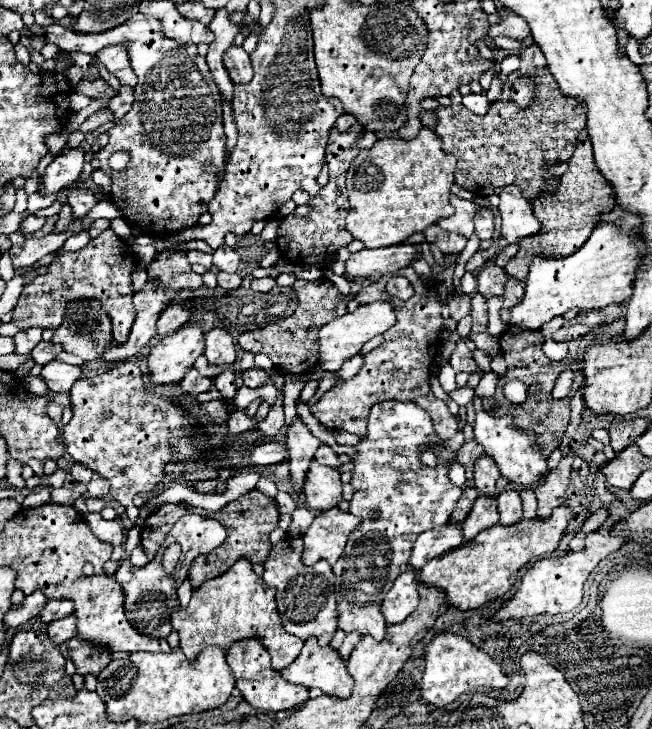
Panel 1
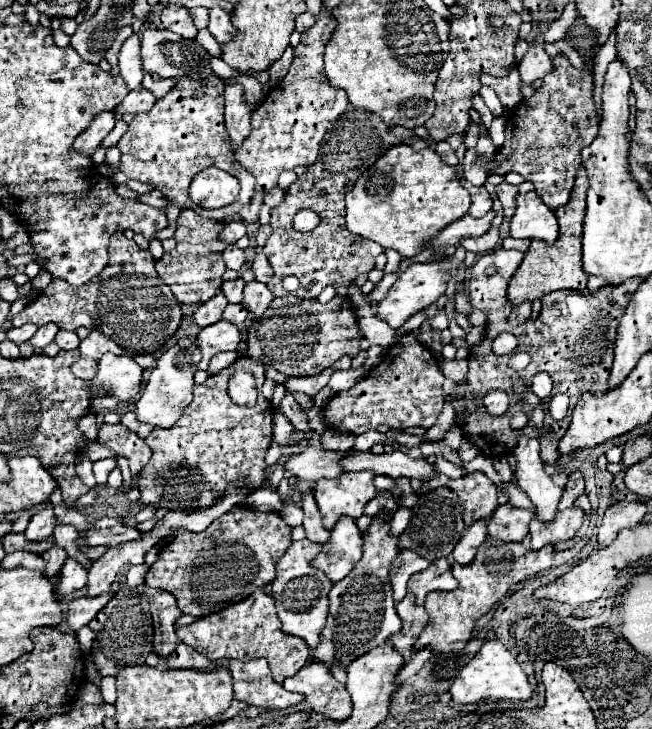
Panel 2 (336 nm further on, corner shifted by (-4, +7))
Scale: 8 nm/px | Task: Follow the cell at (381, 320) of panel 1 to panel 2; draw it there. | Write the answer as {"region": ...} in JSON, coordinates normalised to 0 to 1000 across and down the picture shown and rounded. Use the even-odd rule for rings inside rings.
{"region":[[[702,337],[698,347],[687,351],[687,355],[681,358],[681,364],[672,364],[672,361],[632,361],[617,377],[613,383],[595,396],[592,407],[586,413],[580,413],[580,438],[595,443],[601,451],[610,451],[629,432],[653,424],[660,416],[666,416],[681,399],[684,399],[684,388],[687,388],[687,372],[695,366],[702,365],[713,355],[715,343]]]}

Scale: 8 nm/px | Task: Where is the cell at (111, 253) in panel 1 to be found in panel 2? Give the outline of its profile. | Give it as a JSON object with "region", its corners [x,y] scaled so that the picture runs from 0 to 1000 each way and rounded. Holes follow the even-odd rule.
{"region":[[[179,317],[169,328],[166,353],[169,359],[156,374],[123,394],[80,383],[80,388],[18,438],[18,446],[31,449],[37,443],[52,443],[61,449],[83,440],[92,451],[110,454],[123,446],[138,451],[141,443],[153,438],[156,454],[169,460],[190,481],[206,487],[242,481],[276,446],[276,418],[270,416],[258,391],[245,385],[230,344],[215,342],[206,331],[196,331],[189,317]]]}

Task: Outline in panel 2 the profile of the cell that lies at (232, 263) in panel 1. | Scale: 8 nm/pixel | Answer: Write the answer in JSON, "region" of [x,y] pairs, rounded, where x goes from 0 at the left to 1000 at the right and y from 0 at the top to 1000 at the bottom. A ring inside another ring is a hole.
{"region":[[[350,336],[350,339],[344,342],[340,353],[344,353],[344,358],[347,358],[347,366],[350,366],[350,369],[359,369],[359,372],[371,369],[371,364],[377,361],[374,344],[371,344],[371,342],[365,342],[362,336]]]}

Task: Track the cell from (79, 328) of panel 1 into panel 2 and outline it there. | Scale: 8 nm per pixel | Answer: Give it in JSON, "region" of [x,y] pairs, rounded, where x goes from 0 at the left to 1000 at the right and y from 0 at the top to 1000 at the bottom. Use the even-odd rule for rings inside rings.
{"region":[[[147,440],[147,446],[141,449],[138,460],[132,465],[123,468],[123,490],[138,490],[138,492],[153,492],[160,484],[175,484],[175,487],[184,487],[187,479],[166,462],[153,454],[153,443]]]}

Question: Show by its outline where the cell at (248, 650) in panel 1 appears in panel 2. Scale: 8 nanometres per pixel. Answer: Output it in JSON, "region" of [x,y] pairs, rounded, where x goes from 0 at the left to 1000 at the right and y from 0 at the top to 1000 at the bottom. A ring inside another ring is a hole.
{"region":[[[405,901],[380,909],[353,907],[350,918],[359,934],[359,956],[377,962],[380,967],[402,973],[439,973],[466,962],[460,951],[445,951],[417,931]]]}

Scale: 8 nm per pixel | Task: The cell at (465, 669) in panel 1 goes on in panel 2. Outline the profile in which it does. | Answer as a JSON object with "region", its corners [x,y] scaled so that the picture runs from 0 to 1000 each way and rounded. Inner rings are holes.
{"region":[[[742,879],[739,890],[724,901],[718,912],[712,912],[690,942],[690,953],[696,964],[733,964],[733,962],[761,962],[761,959],[813,959],[816,942],[810,937],[807,923],[785,901],[785,896],[767,879]]]}

